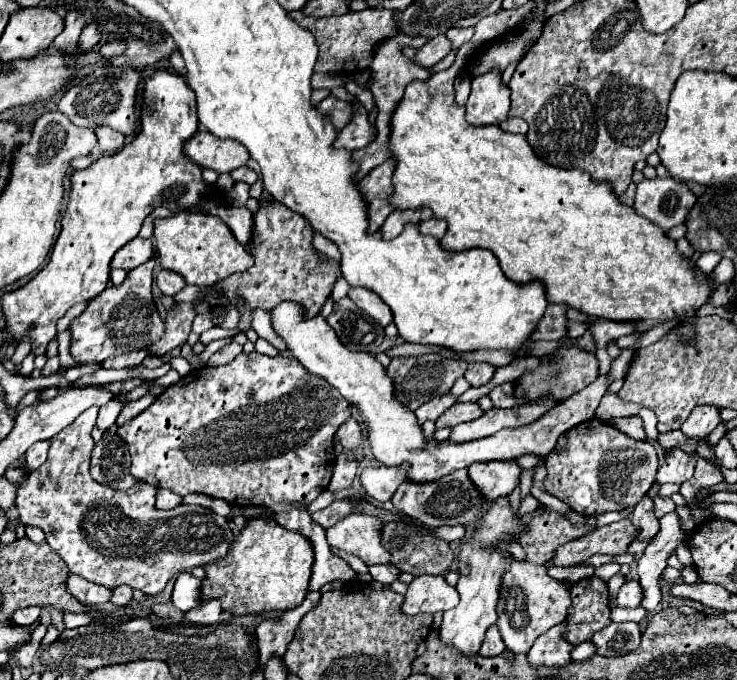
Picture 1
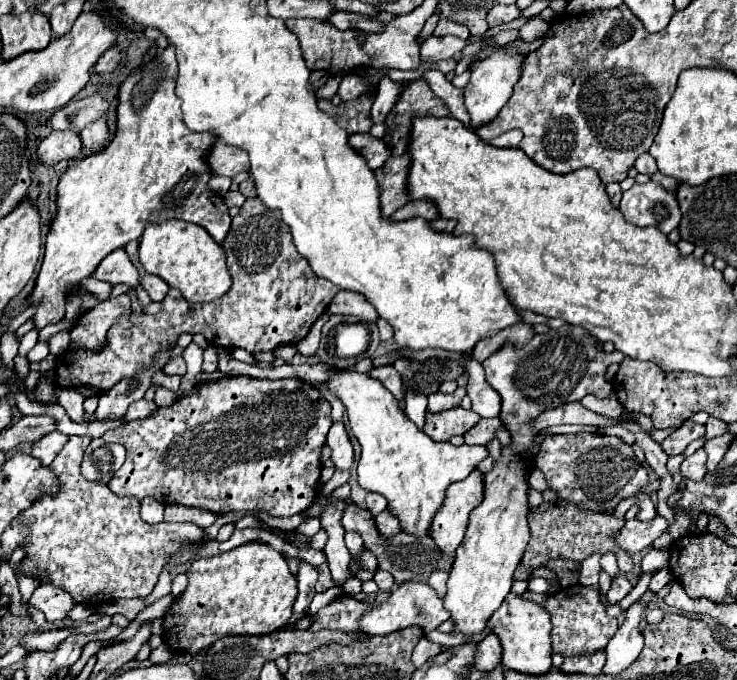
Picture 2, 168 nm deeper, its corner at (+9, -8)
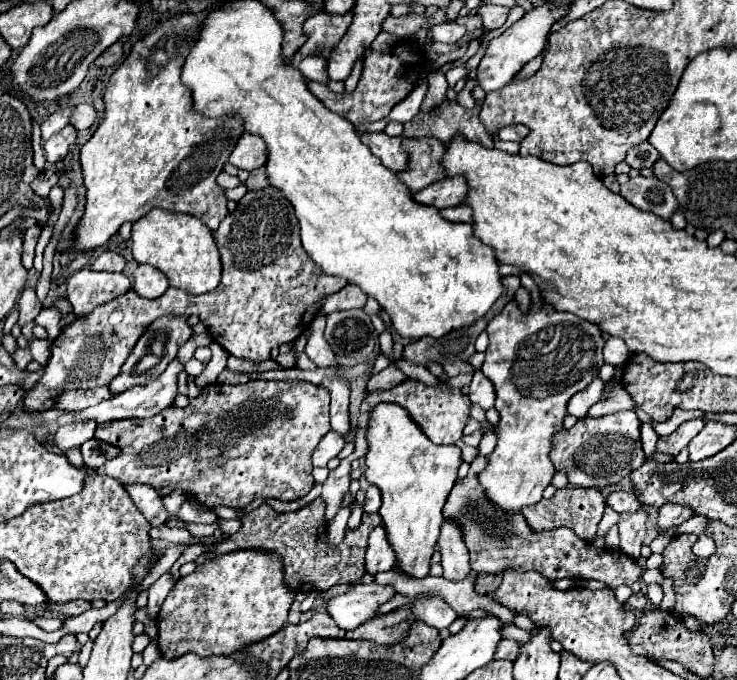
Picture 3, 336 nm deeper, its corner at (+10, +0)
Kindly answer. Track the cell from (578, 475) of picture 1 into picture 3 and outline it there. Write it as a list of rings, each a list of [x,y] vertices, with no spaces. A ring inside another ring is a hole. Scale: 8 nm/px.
[[[620,411],[598,419],[580,419],[572,429],[560,431],[554,437],[552,463],[558,471],[566,471],[572,485],[578,487],[608,487],[624,477],[624,471],[634,471],[644,461],[640,441],[640,421],[634,411]]]

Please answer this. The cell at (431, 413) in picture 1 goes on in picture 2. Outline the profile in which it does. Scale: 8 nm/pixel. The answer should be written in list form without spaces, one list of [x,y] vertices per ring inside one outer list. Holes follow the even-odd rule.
[[[457,387],[451,395],[431,393],[429,395],[429,403],[427,403],[427,413],[439,413],[439,411],[447,411],[447,409],[459,407],[463,397],[465,397],[465,389],[463,387]]]

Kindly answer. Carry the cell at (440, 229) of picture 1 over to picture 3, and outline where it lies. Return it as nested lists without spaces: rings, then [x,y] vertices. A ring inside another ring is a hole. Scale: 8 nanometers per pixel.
[[[458,205],[458,207],[448,207],[440,211],[440,215],[452,223],[472,223],[472,209],[468,205]]]

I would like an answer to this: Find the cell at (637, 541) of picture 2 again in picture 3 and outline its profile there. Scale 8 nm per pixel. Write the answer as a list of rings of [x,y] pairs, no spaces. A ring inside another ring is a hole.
[[[666,503],[660,507],[658,513],[658,521],[656,527],[658,529],[668,529],[674,525],[680,525],[682,521],[688,521],[690,517],[694,517],[696,513],[688,507],[688,505],[678,505],[678,503]]]

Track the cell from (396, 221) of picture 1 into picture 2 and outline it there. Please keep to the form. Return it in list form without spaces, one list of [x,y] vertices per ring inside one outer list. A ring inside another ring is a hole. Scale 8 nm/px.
[[[411,201],[405,207],[401,207],[397,213],[393,213],[389,221],[405,221],[413,217],[423,217],[427,221],[433,221],[439,217],[439,213],[437,209],[433,209],[433,205],[429,205],[429,201]]]

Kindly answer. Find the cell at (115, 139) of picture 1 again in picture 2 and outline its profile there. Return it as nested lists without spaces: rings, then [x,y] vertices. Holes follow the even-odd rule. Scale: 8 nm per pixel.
[[[95,121],[93,125],[87,125],[79,135],[81,135],[83,147],[93,153],[105,149],[105,145],[109,145],[109,141],[111,141],[105,121]]]

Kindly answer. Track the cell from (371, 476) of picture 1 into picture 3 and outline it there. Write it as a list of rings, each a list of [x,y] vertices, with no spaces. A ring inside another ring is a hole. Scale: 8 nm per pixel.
[[[370,485],[366,489],[366,503],[364,503],[364,511],[366,513],[376,513],[380,509],[380,489],[376,489],[376,485]]]

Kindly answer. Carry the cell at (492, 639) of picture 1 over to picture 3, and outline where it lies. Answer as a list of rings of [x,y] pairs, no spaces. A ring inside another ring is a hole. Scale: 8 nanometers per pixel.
[[[508,639],[500,641],[500,645],[498,645],[498,649],[496,649],[496,657],[498,657],[498,659],[516,661],[518,655],[520,655],[520,645],[518,645],[516,641],[508,641]]]

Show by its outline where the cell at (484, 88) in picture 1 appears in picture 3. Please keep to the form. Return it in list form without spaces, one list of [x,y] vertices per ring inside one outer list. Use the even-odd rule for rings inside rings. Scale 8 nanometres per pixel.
[[[544,1],[540,7],[532,9],[530,13],[526,13],[520,21],[516,21],[510,29],[506,29],[500,37],[492,39],[488,49],[486,49],[486,55],[484,59],[480,61],[478,69],[476,69],[476,79],[478,79],[478,85],[490,93],[490,91],[496,91],[504,85],[508,85],[514,75],[528,63],[528,61],[538,57],[542,53],[542,49],[546,47],[546,41],[548,41],[548,35],[550,35],[550,29],[554,23],[558,23],[560,19],[564,19],[566,15],[570,13],[570,3],[550,3],[550,1]]]

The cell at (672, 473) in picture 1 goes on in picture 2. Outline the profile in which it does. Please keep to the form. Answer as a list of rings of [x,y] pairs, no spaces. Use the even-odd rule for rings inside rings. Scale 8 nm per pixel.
[[[705,449],[695,451],[691,457],[687,457],[681,463],[681,477],[691,479],[691,481],[703,481],[703,477],[705,477],[705,459],[707,459]]]

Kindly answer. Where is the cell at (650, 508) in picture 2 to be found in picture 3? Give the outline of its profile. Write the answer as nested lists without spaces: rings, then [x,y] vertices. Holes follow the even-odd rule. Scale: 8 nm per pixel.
[[[612,491],[606,497],[606,505],[612,507],[618,513],[626,513],[626,511],[636,511],[640,507],[640,503],[636,501],[634,493],[626,493],[626,491]]]

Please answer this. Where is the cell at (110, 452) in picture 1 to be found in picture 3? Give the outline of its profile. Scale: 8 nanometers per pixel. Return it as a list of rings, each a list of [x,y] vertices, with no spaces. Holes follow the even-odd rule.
[[[96,439],[86,441],[80,447],[80,451],[82,451],[86,467],[92,467],[92,469],[100,469],[108,459],[112,459],[112,457],[116,457],[120,453],[114,445],[108,445],[108,443],[96,441]]]

